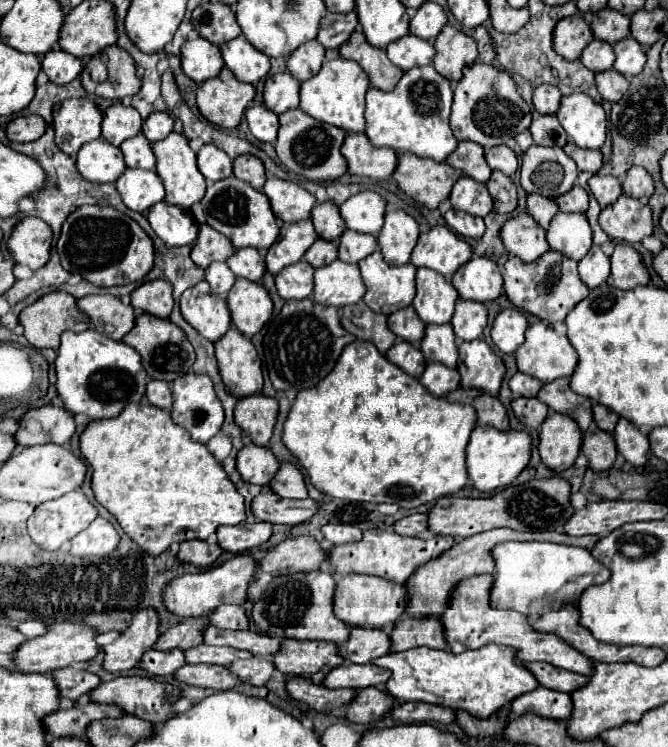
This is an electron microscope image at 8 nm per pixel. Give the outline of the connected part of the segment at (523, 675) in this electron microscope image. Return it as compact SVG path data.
M484 645L474 651L464 651L464 653L452 653L450 649L430 649L430 647L416 647L404 653L390 653L374 661L380 667L388 667L392 671L392 677L386 683L386 691L398 699L398 701L424 701L424 703L436 703L452 709L464 709L476 717L490 717L496 713L500 707L510 705L516 697L534 691L538 687L536 677L520 663L516 657L516 649L512 647L502 647L502 645Z

